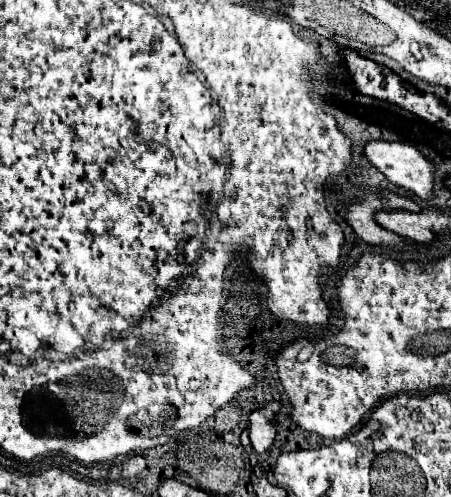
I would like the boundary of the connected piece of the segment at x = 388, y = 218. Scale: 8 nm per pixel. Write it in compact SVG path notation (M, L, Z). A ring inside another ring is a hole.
M380 210L374 214L374 220L378 222L378 226L382 226L388 232L394 232L398 236L404 236L408 240L414 242L432 242L434 234L432 230L424 228L420 224L420 220L416 222L416 214L408 212L408 210Z

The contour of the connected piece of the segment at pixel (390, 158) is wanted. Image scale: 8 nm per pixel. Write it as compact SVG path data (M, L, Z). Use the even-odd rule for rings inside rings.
M368 142L364 158L392 184L414 192L420 198L432 196L434 164L414 146L402 142Z

